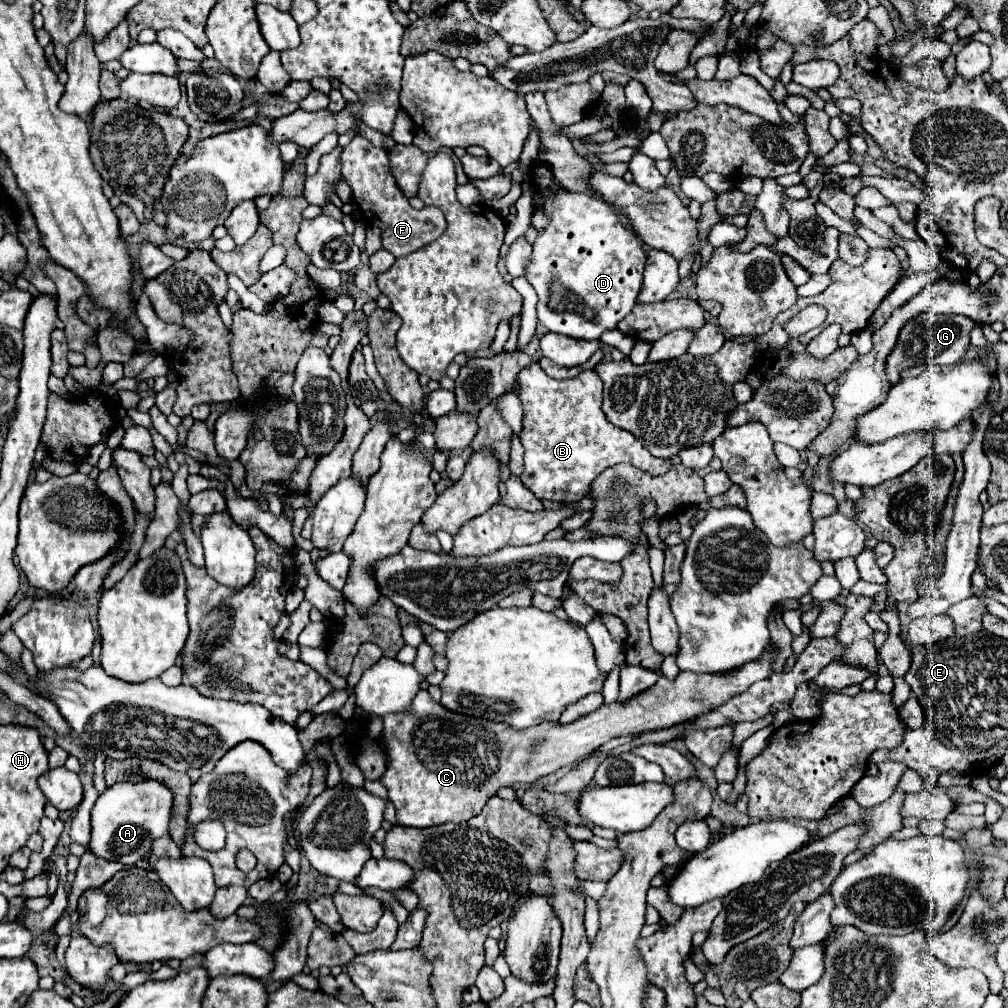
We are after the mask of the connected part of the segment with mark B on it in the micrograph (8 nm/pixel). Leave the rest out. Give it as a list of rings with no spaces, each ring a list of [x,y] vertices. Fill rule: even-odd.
[[[532,364],[518,374],[516,392],[524,408],[522,482],[540,500],[580,502],[590,492],[594,478],[618,462],[628,462],[650,474],[664,474],[672,466],[666,458],[654,458],[628,430],[608,422],[600,410],[602,384],[594,370],[584,370],[572,380],[554,380],[538,364]]]

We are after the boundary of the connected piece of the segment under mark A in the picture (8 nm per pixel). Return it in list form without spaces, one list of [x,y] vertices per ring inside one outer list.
[[[142,780],[138,784],[120,782],[102,792],[90,814],[90,842],[88,850],[108,862],[122,862],[130,866],[142,860],[142,854],[152,846],[152,840],[168,834],[168,822],[172,814],[172,792],[156,782]]]

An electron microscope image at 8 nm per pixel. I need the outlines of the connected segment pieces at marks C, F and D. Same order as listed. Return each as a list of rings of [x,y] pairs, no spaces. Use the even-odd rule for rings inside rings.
[[[770,644],[762,660],[746,664],[728,676],[680,672],[674,682],[662,676],[652,688],[628,700],[628,704],[604,704],[572,724],[544,722],[526,730],[448,712],[442,704],[434,702],[426,690],[420,690],[412,702],[412,714],[398,712],[384,716],[382,742],[388,754],[388,770],[380,782],[388,788],[400,826],[430,828],[444,822],[468,822],[480,814],[480,808],[484,808],[498,788],[532,784],[562,766],[588,758],[612,738],[670,728],[710,712],[710,708],[744,692],[752,682],[768,678],[772,674],[774,658],[776,650]],[[540,732],[544,732],[544,744],[532,748],[532,740],[536,740]]]
[[[356,136],[342,152],[342,176],[348,180],[350,188],[352,188],[352,196],[354,202],[360,206],[360,216],[368,226],[378,226],[382,232],[382,246],[386,250],[390,250],[394,256],[406,256],[414,250],[420,250],[424,246],[428,246],[432,240],[436,240],[444,230],[446,230],[446,218],[442,214],[440,208],[434,206],[424,206],[422,210],[414,210],[406,196],[400,192],[400,188],[396,186],[392,174],[388,172],[388,154],[382,148],[374,148],[372,142],[368,142],[364,136]]]
[[[564,190],[556,194],[552,200],[550,224],[544,228],[540,238],[536,238],[534,252],[526,266],[526,280],[538,292],[538,322],[556,334],[584,340],[600,338],[602,332],[614,330],[616,324],[634,308],[644,264],[644,242],[622,226],[608,204],[580,192]]]

